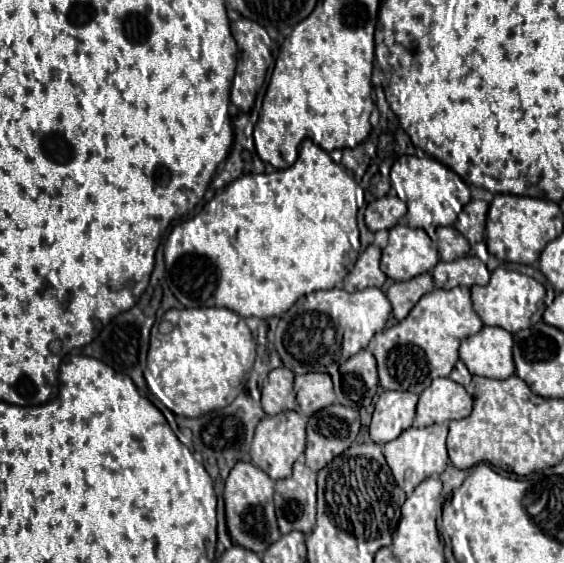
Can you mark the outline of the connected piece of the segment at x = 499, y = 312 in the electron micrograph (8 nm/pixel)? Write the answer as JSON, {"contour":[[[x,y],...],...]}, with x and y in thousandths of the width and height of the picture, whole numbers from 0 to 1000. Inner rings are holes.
{"contour":[[[883,474],[872,481],[865,506],[837,510],[837,538],[840,538],[840,552],[851,560],[858,577],[879,577],[904,591],[915,591],[947,574],[943,563],[950,560],[950,552],[965,531],[965,520],[968,520],[965,510],[947,492],[933,492],[918,481]],[[936,549],[940,549],[940,556],[936,556]]]}

